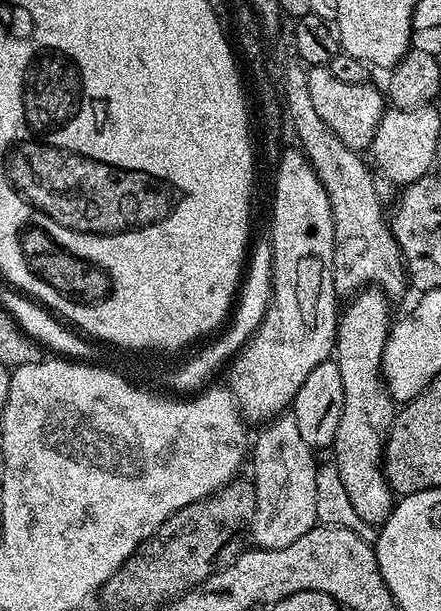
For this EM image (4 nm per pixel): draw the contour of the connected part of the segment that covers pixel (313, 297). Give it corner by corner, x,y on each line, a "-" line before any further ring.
283,150
278,163
278,171
274,179
274,209
271,221
271,253
273,255
273,291
270,297
270,304
267,305
266,316
262,324
255,329
255,333
245,344
238,354
234,355
230,367
230,383
228,390
234,396
234,402
238,404
238,413
247,424
265,425
276,415
283,414
293,404
296,393
300,385
304,385
304,380
316,365
327,362
334,354
334,339
338,336
338,317
340,314
340,299
334,289
334,274
332,273
332,253
334,252
334,222
332,221
332,205
328,201
328,193
320,181
320,177
312,169
312,165
306,160
306,156
301,150

